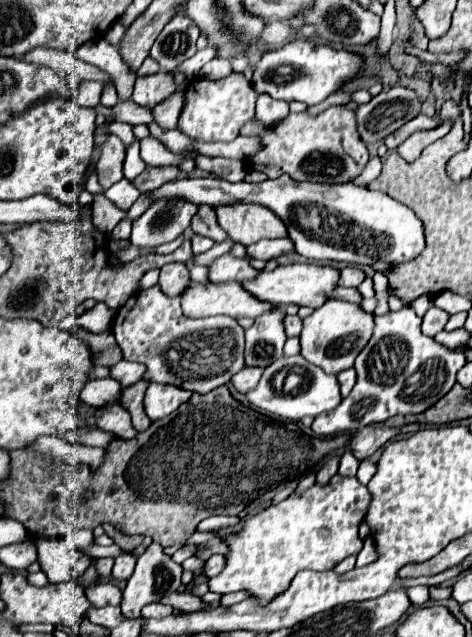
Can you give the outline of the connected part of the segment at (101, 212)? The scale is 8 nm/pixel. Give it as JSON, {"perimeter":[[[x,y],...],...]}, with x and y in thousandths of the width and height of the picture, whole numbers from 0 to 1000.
{"perimeter":[[[197,306],[195,350],[214,363],[235,364],[263,342],[267,333],[250,328],[222,308]]]}

